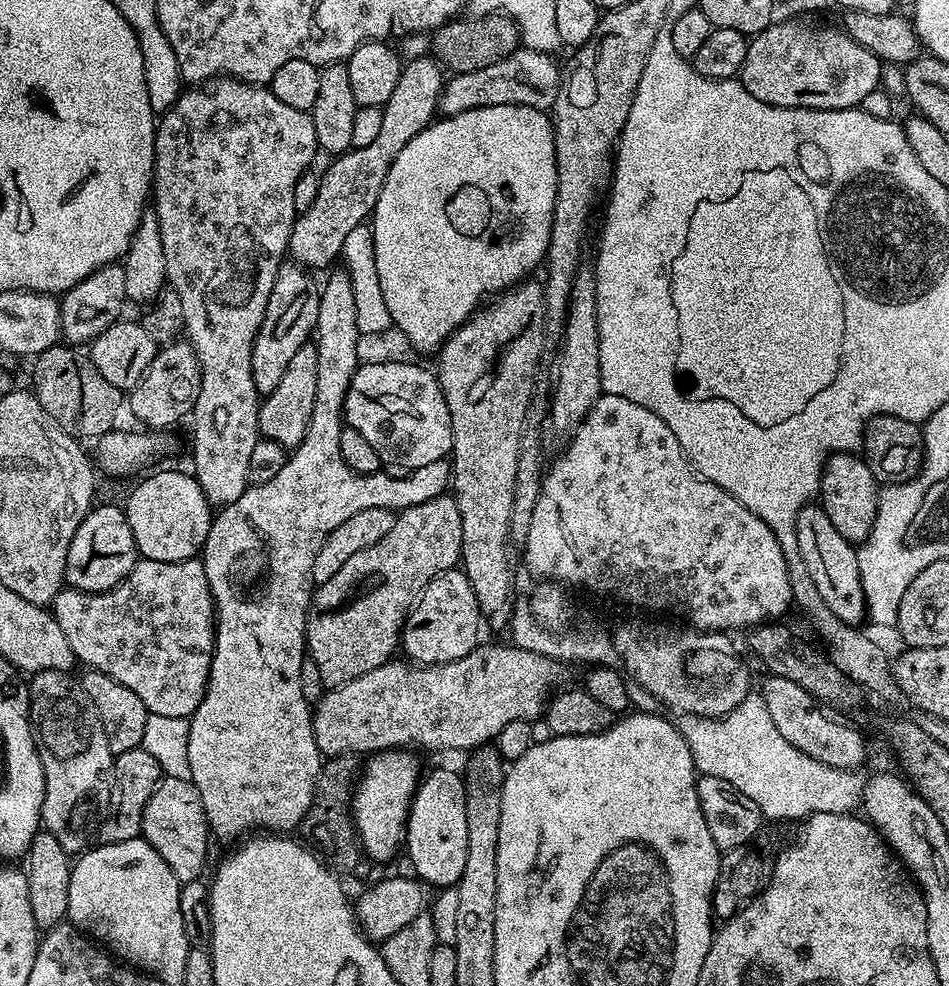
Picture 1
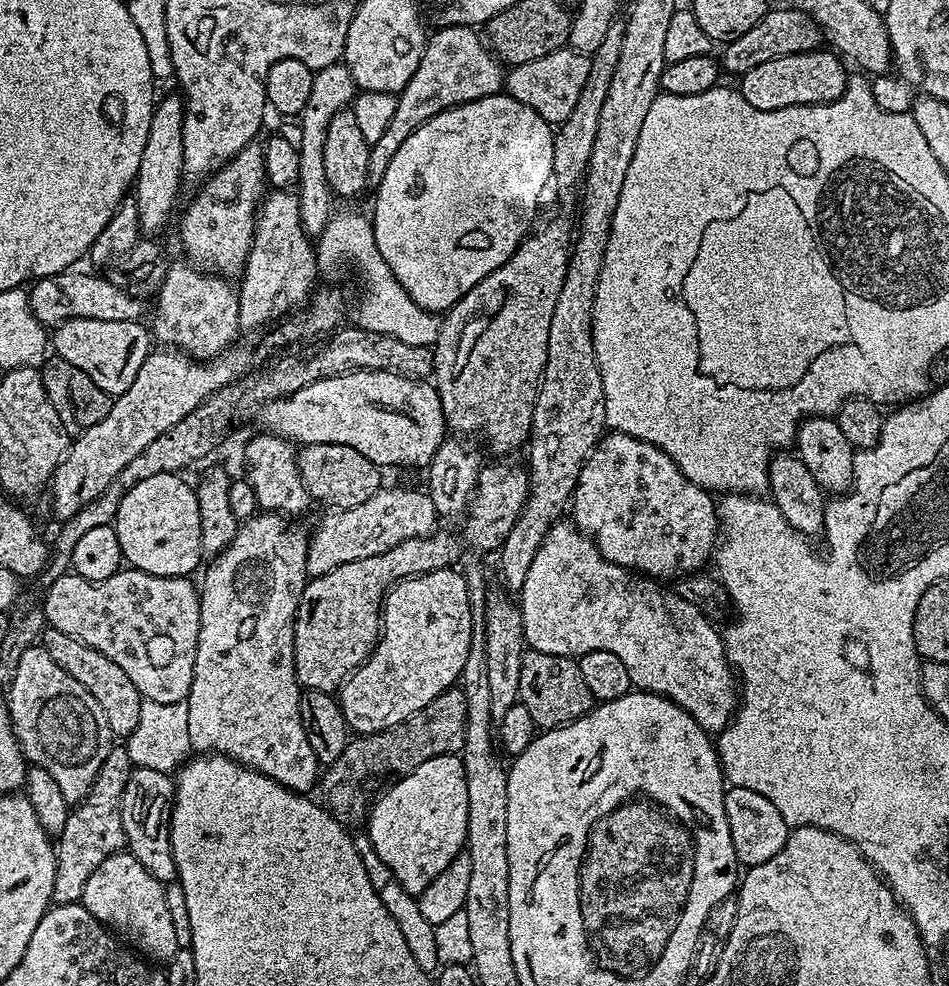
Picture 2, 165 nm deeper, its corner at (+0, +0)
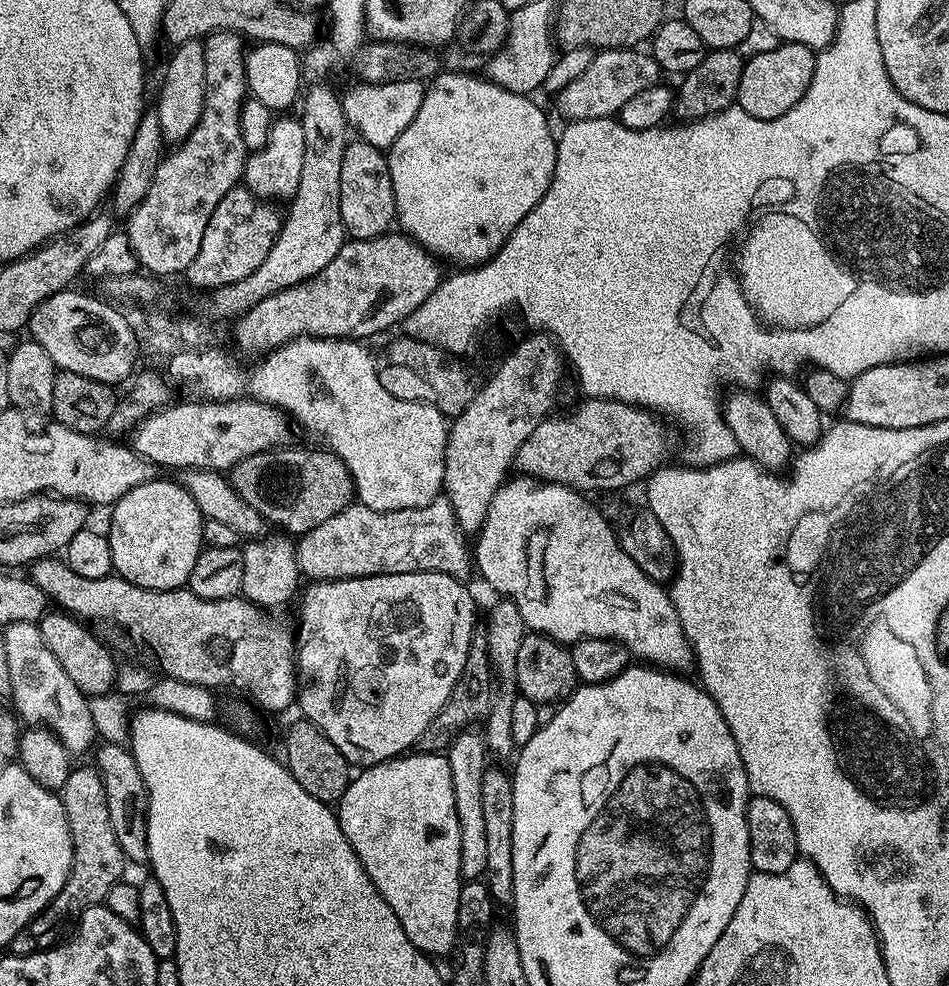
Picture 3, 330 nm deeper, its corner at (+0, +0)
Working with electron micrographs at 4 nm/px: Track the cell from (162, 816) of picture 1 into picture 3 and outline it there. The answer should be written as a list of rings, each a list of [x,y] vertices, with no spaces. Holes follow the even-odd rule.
[[[104,742],[95,749],[95,752],[94,766],[100,771],[106,786],[106,802],[110,806],[110,826],[114,826],[118,846],[122,846],[125,861],[132,863],[133,860],[134,863],[143,865],[148,859],[146,842],[148,791],[142,782],[142,774],[138,774],[138,764],[134,762],[131,751],[123,743]]]

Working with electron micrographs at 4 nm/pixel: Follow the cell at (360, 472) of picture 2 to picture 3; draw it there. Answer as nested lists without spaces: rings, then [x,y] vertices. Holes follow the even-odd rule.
[[[292,447],[271,448],[268,452],[242,458],[242,462],[230,470],[230,479],[234,491],[251,508],[258,510],[269,525],[277,524],[285,528],[280,530],[293,532],[288,534],[299,538],[353,503],[354,489],[352,475],[332,452],[311,452],[308,448]]]

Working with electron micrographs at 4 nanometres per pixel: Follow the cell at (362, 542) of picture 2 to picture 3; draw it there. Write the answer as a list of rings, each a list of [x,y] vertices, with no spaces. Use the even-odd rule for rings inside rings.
[[[437,498],[421,508],[407,508],[393,512],[370,510],[370,506],[353,502],[334,518],[326,518],[322,526],[305,532],[296,544],[296,561],[301,573],[309,581],[345,580],[359,576],[406,574],[407,572],[441,572],[450,578],[467,581],[474,572],[474,557],[469,545],[464,545],[465,533],[461,532],[454,510],[446,498]]]

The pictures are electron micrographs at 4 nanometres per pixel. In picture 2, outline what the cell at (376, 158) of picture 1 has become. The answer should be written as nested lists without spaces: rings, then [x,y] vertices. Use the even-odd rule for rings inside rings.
[[[450,24],[437,29],[436,33],[433,31],[429,35],[422,62],[418,62],[418,70],[414,70],[414,78],[410,78],[410,82],[406,82],[404,89],[396,96],[394,122],[386,126],[382,138],[369,147],[369,181],[379,182],[382,174],[386,174],[386,166],[390,166],[390,158],[398,154],[398,146],[402,146],[402,142],[406,142],[418,126],[451,108],[497,95],[505,87],[505,65],[496,59],[492,48],[482,39],[481,33],[480,36],[476,33],[479,31],[475,27]]]

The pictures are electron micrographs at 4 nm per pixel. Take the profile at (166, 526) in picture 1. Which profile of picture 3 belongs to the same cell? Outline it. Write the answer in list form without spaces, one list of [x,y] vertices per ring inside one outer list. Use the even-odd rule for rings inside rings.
[[[157,478],[142,486],[134,486],[121,500],[111,505],[112,521],[106,527],[106,535],[110,542],[112,567],[115,575],[124,580],[134,582],[134,586],[142,586],[150,590],[170,590],[183,588],[190,578],[190,570],[194,570],[194,562],[198,562],[200,553],[205,547],[205,518],[198,510],[194,498],[175,479]]]

